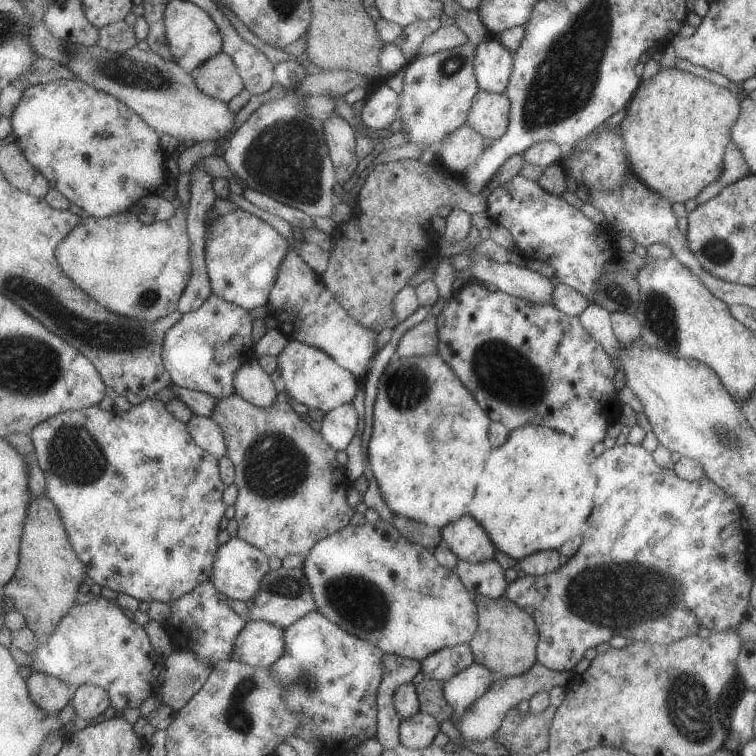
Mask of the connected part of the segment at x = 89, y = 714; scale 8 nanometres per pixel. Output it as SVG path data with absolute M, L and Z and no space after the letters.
M87 684L79 687L73 698L75 716L86 722L99 718L112 706L112 699L107 690Z

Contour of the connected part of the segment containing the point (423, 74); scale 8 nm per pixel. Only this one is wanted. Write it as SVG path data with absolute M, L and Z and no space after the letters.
M469 41L469 44L451 50L426 57L419 56L407 64L400 93L400 118L403 122L402 132L409 134L409 142L439 153L441 144L449 138L449 134L468 124L473 101L479 92L473 68L475 53L476 45Z

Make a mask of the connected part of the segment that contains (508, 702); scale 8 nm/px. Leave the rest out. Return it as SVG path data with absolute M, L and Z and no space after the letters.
M537 662L518 676L503 678L495 676L495 680L490 685L490 688L473 702L473 706L456 722L455 726L460 732L462 740L485 741L490 737L493 738L501 725L502 719L511 708L516 708L517 704L522 700L529 701L535 694L541 692L548 693L555 686L565 688L574 677L575 675L572 672L553 671Z

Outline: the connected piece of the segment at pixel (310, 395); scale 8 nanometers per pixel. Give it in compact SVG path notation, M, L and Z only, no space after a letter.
M291 339L278 357L278 367L286 382L286 392L295 401L308 408L323 410L326 414L345 404L353 404L361 381L340 362L333 359L323 350L312 345Z

